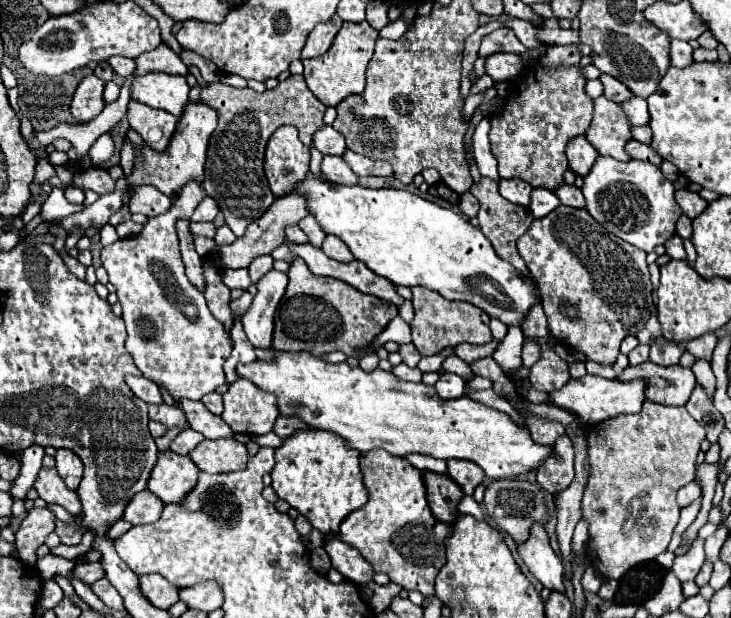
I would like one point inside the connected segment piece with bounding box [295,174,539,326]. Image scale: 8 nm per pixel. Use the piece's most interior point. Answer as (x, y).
(411, 242)

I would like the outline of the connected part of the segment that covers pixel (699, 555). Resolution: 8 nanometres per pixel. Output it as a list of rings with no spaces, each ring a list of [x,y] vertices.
[[[699,540],[699,542],[695,542],[695,546],[693,546],[685,556],[677,556],[677,558],[675,558],[671,570],[673,570],[673,574],[675,574],[681,582],[693,580],[693,578],[697,576],[699,568],[701,568],[703,560],[705,560],[703,540]]]

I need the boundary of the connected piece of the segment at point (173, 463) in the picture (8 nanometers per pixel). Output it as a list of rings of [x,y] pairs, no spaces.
[[[171,450],[161,452],[149,478],[149,490],[157,494],[165,504],[181,504],[195,488],[199,468],[189,456],[175,454]]]

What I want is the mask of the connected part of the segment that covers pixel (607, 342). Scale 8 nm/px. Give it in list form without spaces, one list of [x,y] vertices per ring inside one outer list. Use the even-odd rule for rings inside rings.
[[[559,206],[547,218],[535,220],[517,242],[519,254],[525,260],[531,278],[535,280],[551,334],[565,346],[583,352],[599,364],[613,364],[619,354],[619,344],[627,334],[637,334],[645,326],[653,308],[653,286],[645,262],[645,252],[619,240],[597,224],[587,210]]]

